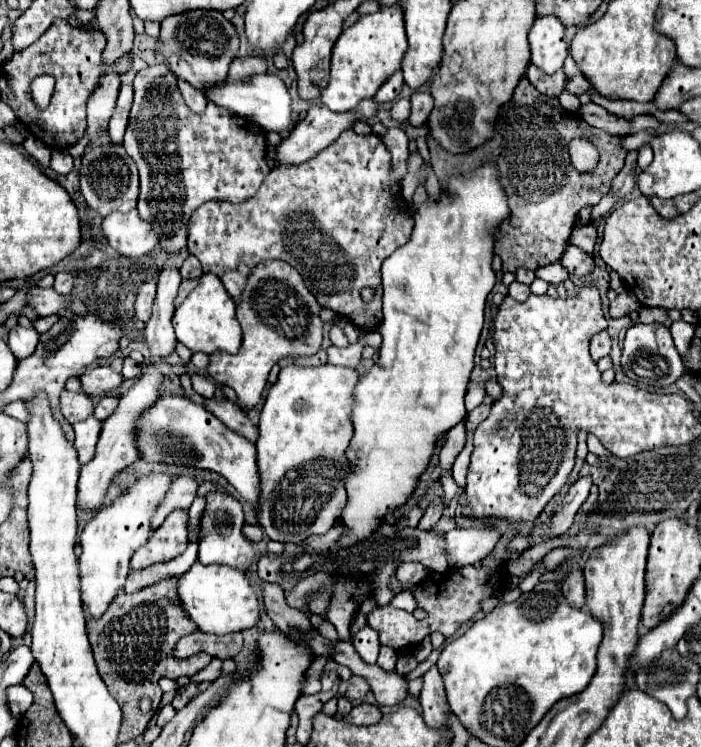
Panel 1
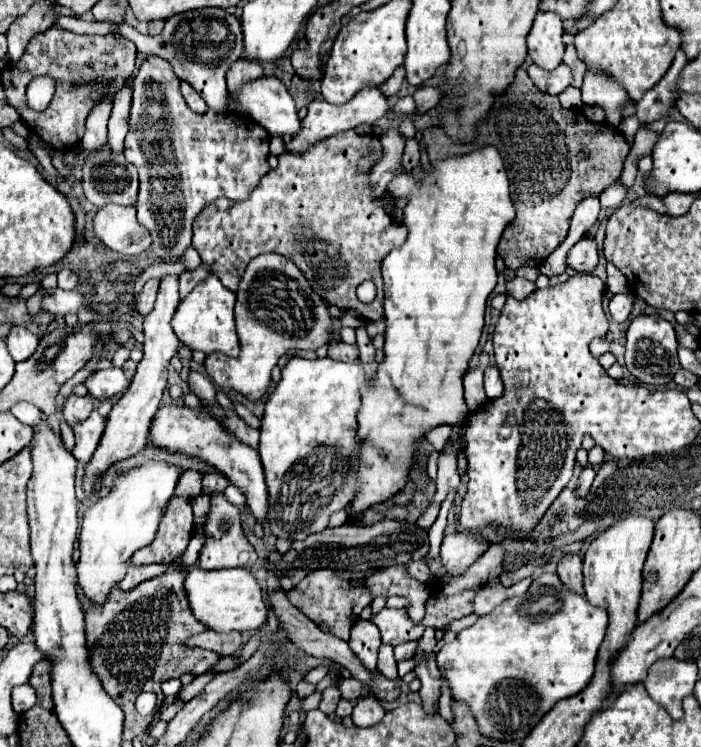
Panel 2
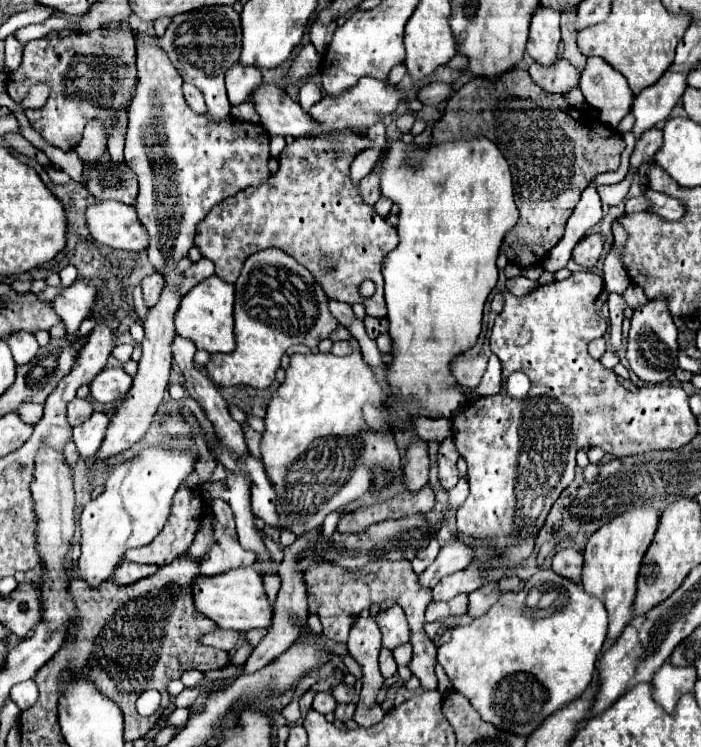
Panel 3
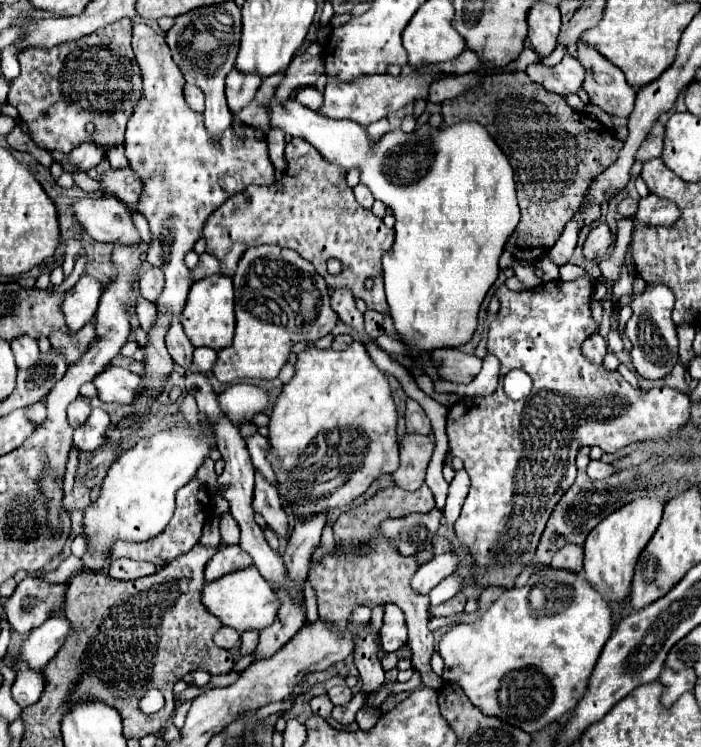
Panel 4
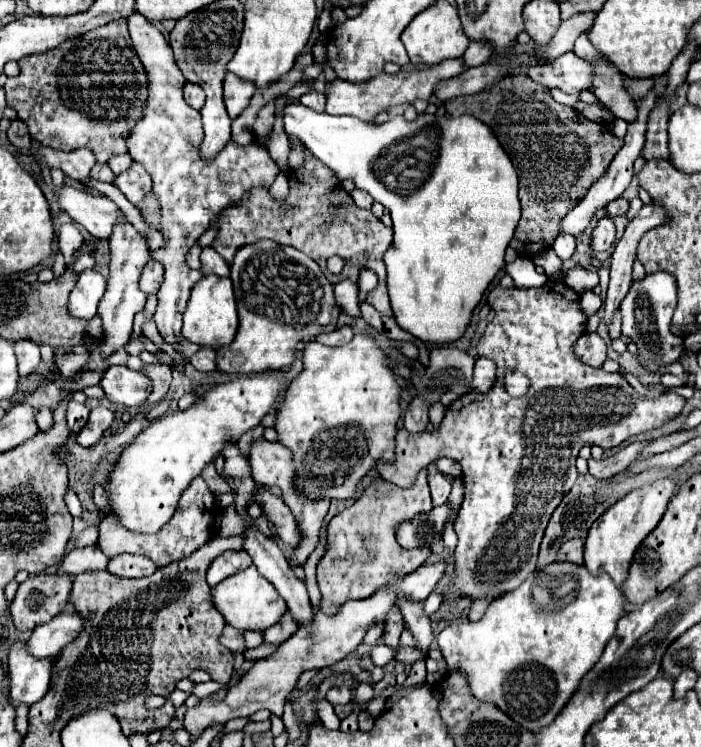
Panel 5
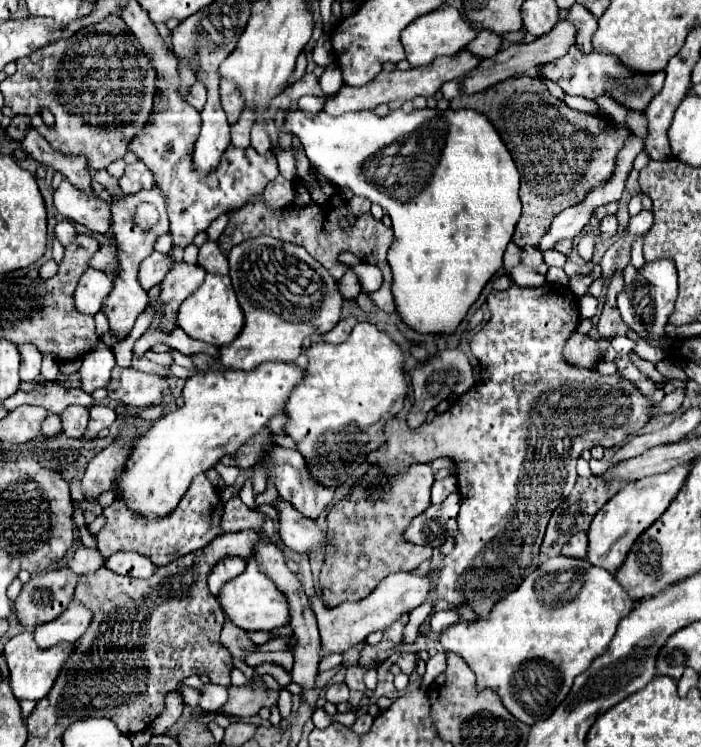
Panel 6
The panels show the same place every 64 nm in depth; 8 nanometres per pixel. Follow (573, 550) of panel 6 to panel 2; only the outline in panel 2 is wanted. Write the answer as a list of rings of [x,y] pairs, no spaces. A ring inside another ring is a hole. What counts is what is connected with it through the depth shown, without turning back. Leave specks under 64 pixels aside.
[[[568,554],[558,562],[558,578],[562,580],[562,584],[566,588],[572,588],[572,592],[576,592],[578,596],[584,596],[584,588],[582,588],[582,560],[580,556]]]

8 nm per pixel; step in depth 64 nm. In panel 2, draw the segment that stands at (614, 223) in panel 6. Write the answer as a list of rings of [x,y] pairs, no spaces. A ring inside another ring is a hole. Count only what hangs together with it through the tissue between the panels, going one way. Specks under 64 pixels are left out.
[[[582,238],[580,242],[576,242],[572,246],[572,250],[568,252],[566,264],[570,268],[574,268],[576,272],[592,272],[598,264],[598,250],[596,250],[596,240],[594,238]]]

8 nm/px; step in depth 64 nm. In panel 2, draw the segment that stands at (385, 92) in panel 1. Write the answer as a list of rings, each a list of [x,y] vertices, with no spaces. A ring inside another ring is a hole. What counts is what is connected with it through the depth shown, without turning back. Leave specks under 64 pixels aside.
[[[400,66],[400,68],[396,68],[396,70],[394,70],[394,74],[392,74],[392,76],[390,76],[382,86],[380,86],[380,90],[384,92],[384,96],[388,96],[388,98],[390,98],[390,96],[394,96],[394,94],[400,90],[400,86],[402,86],[404,78],[406,78],[406,76],[404,76],[404,68],[402,68],[402,66]]]

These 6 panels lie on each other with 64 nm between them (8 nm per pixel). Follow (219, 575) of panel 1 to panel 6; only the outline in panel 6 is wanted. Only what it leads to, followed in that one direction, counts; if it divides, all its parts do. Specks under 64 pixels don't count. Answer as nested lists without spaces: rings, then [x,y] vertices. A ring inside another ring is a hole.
[[[248,560],[246,570],[236,576],[236,580],[230,580],[230,584],[226,584],[220,590],[218,602],[224,610],[224,614],[230,618],[230,622],[234,622],[238,628],[244,628],[246,632],[252,630],[274,630],[278,626],[284,626],[290,620],[290,612],[288,612],[288,602],[284,598],[284,594],[276,588],[276,584],[260,572],[256,560]]]

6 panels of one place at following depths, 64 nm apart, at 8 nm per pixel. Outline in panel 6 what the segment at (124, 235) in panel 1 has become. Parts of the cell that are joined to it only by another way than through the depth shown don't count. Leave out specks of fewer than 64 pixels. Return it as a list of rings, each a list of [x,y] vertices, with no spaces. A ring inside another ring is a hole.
[[[66,178],[54,192],[54,206],[68,220],[82,224],[96,234],[106,234],[110,230],[112,224],[110,204],[96,196],[86,196],[86,192],[80,192]]]

